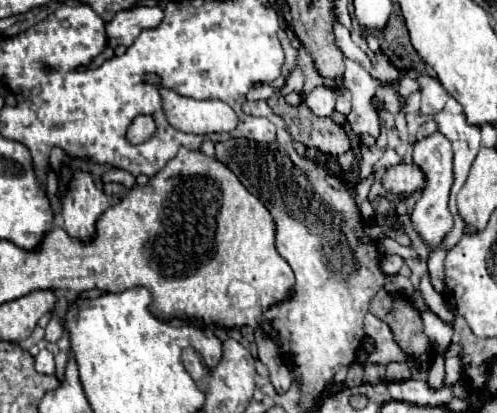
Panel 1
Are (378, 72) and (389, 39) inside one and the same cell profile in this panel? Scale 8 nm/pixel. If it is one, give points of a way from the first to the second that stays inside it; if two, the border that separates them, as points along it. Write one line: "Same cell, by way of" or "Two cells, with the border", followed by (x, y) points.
Two cells, with the border (381, 51), (387, 57), (389, 57), (393, 65), (395, 65), (395, 67), (397, 67), (397, 69), (401, 71)

